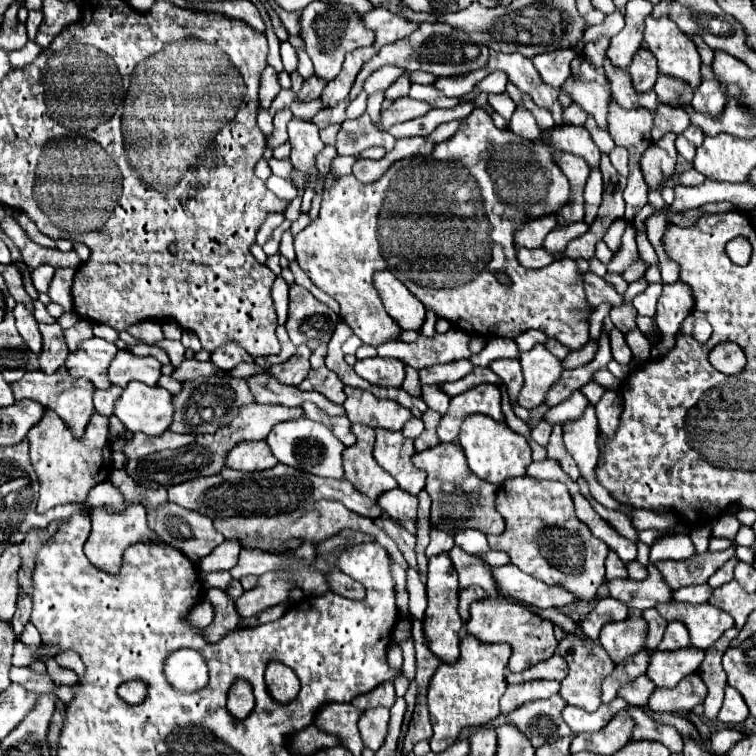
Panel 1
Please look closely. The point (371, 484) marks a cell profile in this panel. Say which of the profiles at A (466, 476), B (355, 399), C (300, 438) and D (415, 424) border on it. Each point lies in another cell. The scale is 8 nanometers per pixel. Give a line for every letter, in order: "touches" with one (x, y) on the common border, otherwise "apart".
A: apart
B: touches (364, 424)
C: touches (342, 463)
D: apart

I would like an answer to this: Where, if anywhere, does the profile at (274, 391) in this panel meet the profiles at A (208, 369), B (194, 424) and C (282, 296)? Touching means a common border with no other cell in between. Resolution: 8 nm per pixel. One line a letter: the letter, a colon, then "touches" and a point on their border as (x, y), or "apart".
A: apart
B: touches (250, 390)
C: apart

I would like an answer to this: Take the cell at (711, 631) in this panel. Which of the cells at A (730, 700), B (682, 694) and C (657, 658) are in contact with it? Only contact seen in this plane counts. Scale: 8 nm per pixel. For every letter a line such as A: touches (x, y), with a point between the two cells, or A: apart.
A: apart
B: apart
C: touches (697, 647)

